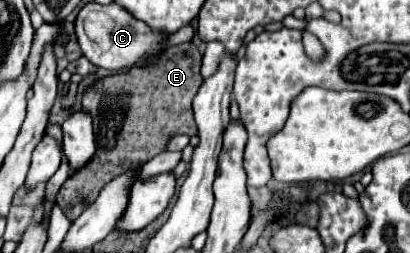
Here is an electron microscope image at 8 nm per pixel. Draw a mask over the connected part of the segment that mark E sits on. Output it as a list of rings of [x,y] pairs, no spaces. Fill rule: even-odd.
[[[181,43],[169,47],[157,65],[133,67],[131,71],[105,77],[89,89],[97,153],[81,171],[69,177],[57,193],[57,203],[71,221],[75,221],[97,199],[107,181],[115,179],[135,163],[149,161],[157,153],[165,151],[171,137],[181,133],[197,135],[191,101],[203,83],[199,69],[199,49],[193,43]]]

